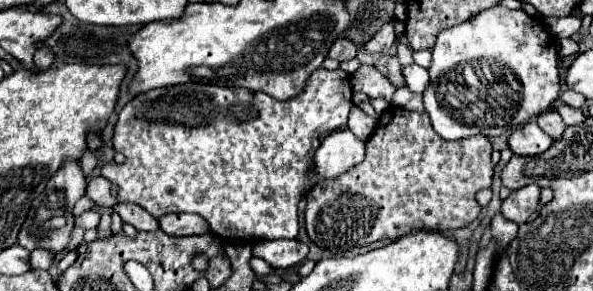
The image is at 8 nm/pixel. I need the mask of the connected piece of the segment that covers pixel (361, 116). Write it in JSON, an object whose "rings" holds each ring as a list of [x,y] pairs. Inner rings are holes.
{"rings":[[[353,105],[347,127],[349,127],[349,131],[353,131],[357,137],[361,137],[361,139],[367,141],[367,139],[373,135],[373,131],[375,131],[375,127],[377,127],[377,121],[371,119],[369,115],[365,115],[357,105]]]}

